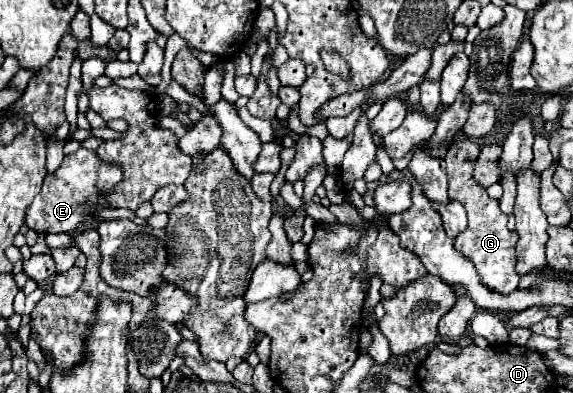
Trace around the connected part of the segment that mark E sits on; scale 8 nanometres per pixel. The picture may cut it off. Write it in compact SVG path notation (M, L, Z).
M79 148L77 152L65 156L57 172L45 176L41 192L35 196L33 204L27 210L25 224L39 232L75 232L79 226L89 224L89 220L99 210L103 210L103 206L99 206L101 198L113 192L115 184L121 180L123 180L121 166L99 160L95 150Z

